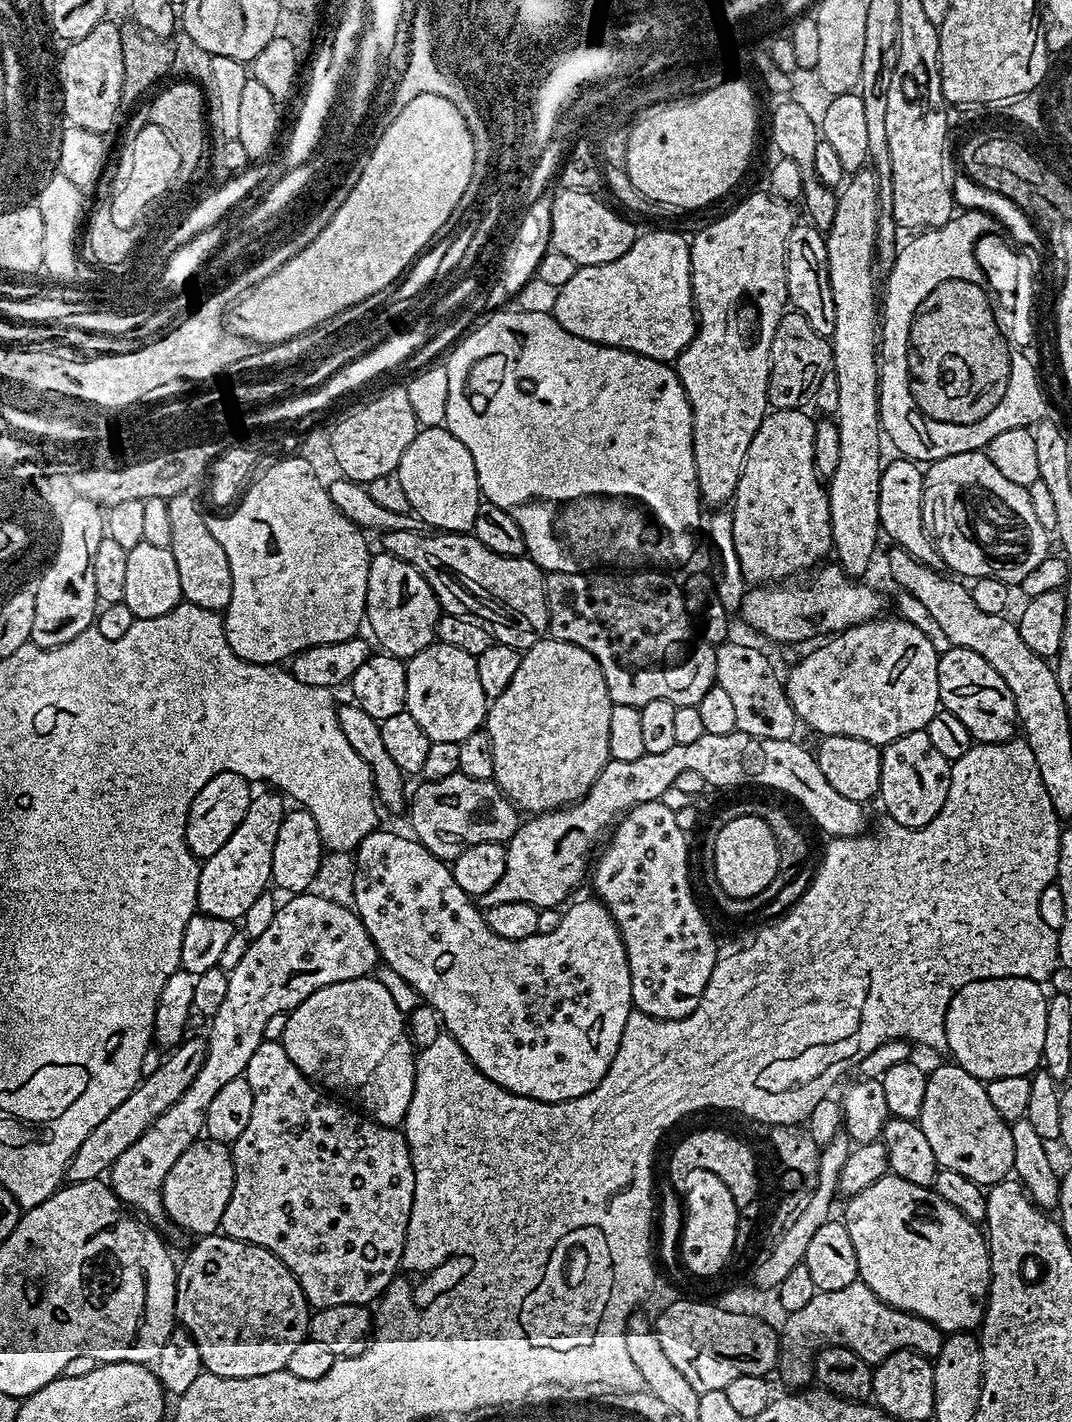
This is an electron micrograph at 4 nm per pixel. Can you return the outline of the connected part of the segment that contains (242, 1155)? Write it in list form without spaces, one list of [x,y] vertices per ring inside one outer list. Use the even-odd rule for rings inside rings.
[[[263,1040],[258,1046],[258,1050],[254,1050],[253,1056],[250,1057],[243,1077],[248,1081],[250,1090],[254,1094],[254,1110],[250,1110],[250,1122],[246,1125],[246,1130],[242,1130],[242,1134],[238,1134],[238,1138],[230,1148],[234,1162],[234,1190],[226,1210],[222,1214],[220,1228],[223,1235],[242,1242],[257,1244],[274,1253],[294,1274],[294,1278],[302,1286],[304,1296],[313,1309],[342,1306],[343,1304],[371,1305],[387,1290],[388,1283],[396,1277],[396,1271],[400,1268],[408,1219],[412,1209],[414,1166],[403,1131],[386,1124],[377,1124],[371,1118],[360,1120],[361,1113],[359,1111],[357,1111],[358,1113],[351,1112],[347,1108],[347,1106],[349,1107],[347,1103],[333,1098],[327,1091],[321,1090],[307,1076],[304,1076],[302,1070],[298,1070],[298,1066],[294,1066],[294,1062],[290,1062],[284,1045],[279,1042]]]

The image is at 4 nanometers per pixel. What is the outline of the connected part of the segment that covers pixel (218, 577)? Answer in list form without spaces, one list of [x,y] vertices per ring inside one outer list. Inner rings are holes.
[[[181,494],[167,499],[170,510],[170,548],[178,565],[178,578],[182,582],[182,597],[187,603],[202,606],[202,610],[223,613],[230,602],[232,575],[226,550],[218,546],[218,538],[210,534],[206,518],[200,513],[202,504],[192,494]]]

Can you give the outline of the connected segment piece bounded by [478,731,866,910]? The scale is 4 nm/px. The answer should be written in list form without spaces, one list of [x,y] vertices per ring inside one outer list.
[[[740,731],[730,734],[704,732],[702,738],[685,744],[676,743],[663,754],[645,752],[642,758],[634,758],[634,762],[609,759],[594,786],[590,786],[588,793],[575,804],[557,808],[555,812],[529,815],[521,823],[520,829],[506,841],[506,870],[502,870],[502,878],[498,878],[494,890],[478,897],[479,907],[487,910],[490,906],[498,906],[498,902],[526,902],[539,909],[559,909],[583,880],[585,883],[590,872],[588,855],[597,851],[596,843],[605,839],[606,833],[625,812],[642,802],[660,800],[663,792],[675,785],[682,770],[702,774],[705,785],[711,787],[712,784],[716,788],[761,784],[764,788],[785,792],[808,811],[809,818],[825,832],[825,837],[861,835],[865,831],[865,805],[842,798],[842,794],[822,778],[815,755],[796,743],[795,739],[760,740]]]

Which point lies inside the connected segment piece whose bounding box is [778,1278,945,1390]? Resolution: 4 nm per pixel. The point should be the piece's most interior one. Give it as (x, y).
(855, 1317)

